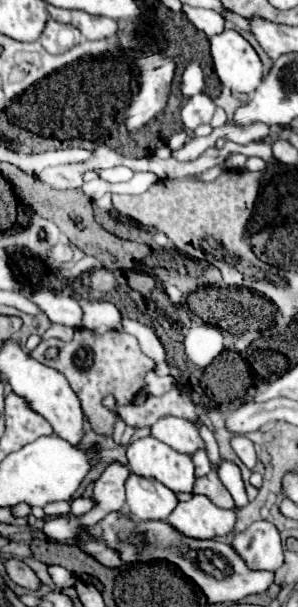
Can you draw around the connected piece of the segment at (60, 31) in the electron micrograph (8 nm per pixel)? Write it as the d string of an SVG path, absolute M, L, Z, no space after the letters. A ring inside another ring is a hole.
M49 20L39 42L41 46L49 52L49 54L63 54L69 48L73 48L75 44L79 44L83 40L81 32L73 26L67 24L59 24L55 20Z

